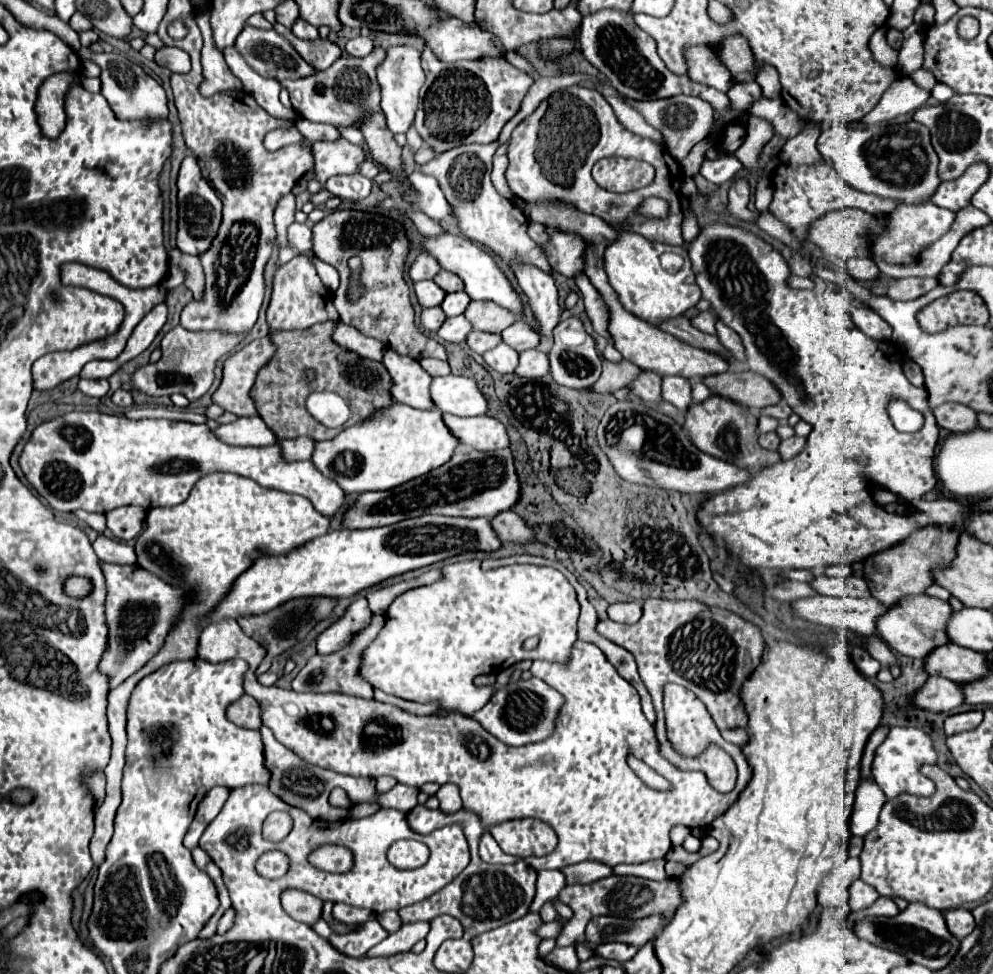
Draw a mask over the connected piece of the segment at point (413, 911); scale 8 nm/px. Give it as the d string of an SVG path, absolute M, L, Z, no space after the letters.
M416 805L408 813L408 823L412 827L412 831L416 831L420 835L428 835L434 829L440 829L440 827L444 827L448 823L456 823L456 821L462 823L465 837L468 839L470 853L472 853L470 865L454 881L450 881L446 887L442 887L438 893L426 897L420 903L402 907L398 911L402 923L432 921L432 919L436 919L440 915L452 915L464 925L466 935L474 937L476 933L490 931L490 929L506 925L506 923L510 923L514 919L524 917L528 913L526 909L532 903L534 893L536 893L536 871L532 867L528 867L524 861L518 861L514 865L490 865L490 863L480 861L478 847L482 831L486 831L486 829L482 825L482 819L476 813L460 809L460 811L452 813L452 815L448 815L448 813L440 811L440 809L434 809L434 811L426 809L424 805Z

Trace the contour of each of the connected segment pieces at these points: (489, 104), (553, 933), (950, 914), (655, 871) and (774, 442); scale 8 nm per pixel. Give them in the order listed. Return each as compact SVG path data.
M426 47L422 51L422 69L426 83L420 89L420 99L424 101L414 127L438 155L460 145L496 141L502 127L518 113L520 101L534 83L526 71L516 69L504 57L442 63Z
M550 921L548 923L543 923L536 933L538 936L540 936L542 939L548 939L548 938L557 938L560 934L560 931L563 927L564 922L560 921L560 923L556 923L556 921Z
M960 907L958 909L948 909L944 917L946 917L946 925L948 925L950 933L958 939L964 939L974 929L974 917L968 909L960 909Z
M664 859L646 861L646 863L638 863L638 865L616 865L614 875L636 875L636 877L644 877L644 879L662 881L662 879L666 879Z
M770 431L770 433L760 435L760 437L758 437L758 443L760 443L764 449L776 451L776 449L778 449L778 445L780 445L780 437L778 437L774 431Z

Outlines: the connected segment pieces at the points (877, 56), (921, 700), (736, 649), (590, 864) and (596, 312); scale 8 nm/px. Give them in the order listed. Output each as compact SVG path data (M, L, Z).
M880 27L872 39L870 39L870 51L872 51L872 57L878 65L882 67L894 67L896 63L896 57L898 57L898 51L892 49L886 41L886 27Z
M930 677L914 693L914 705L918 709L930 711L930 713L950 711L950 709L962 705L962 691L960 691L958 683L954 683L954 681L948 681L944 677Z
M646 599L644 613L638 623L622 625L612 619L604 619L598 623L598 633L634 655L638 673L648 693L652 695L652 703L656 709L654 729L660 745L660 754L682 771L698 770L706 773L710 785L716 791L730 793L736 785L736 765L730 755L726 755L718 747L710 747L700 757L686 759L672 748L666 735L662 693L666 683L684 685L686 689L696 693L700 701L704 701L718 729L746 729L748 713L740 699L742 683L762 665L764 653L768 649L758 627L726 609L706 607L698 601Z
M583 861L574 865L568 865L564 869L560 869L566 877L566 883L572 885L590 884L602 878L608 877L613 874L612 867L597 861Z
M578 275L576 279L576 285L580 287L582 291L582 297L584 297L584 305L586 305L586 313L594 325L594 331L600 333L602 337L608 337L606 335L606 323L608 323L608 311L606 311L606 305L602 303L602 297L600 293L596 291L596 287L584 277L584 275Z

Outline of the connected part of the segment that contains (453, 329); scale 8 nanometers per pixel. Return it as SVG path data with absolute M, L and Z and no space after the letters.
M458 315L458 317L446 319L444 325L438 329L438 335L440 335L444 341L464 343L470 329L472 329L472 327L470 327L470 323L466 321L466 317L464 317L464 315Z

